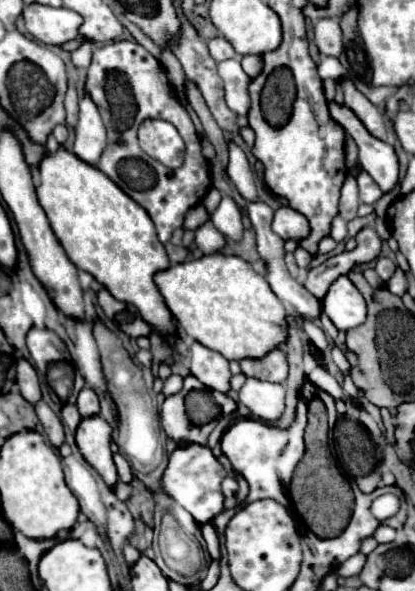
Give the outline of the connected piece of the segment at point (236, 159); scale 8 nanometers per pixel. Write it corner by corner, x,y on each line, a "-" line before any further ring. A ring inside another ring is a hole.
229,142
229,164
227,164
227,174
231,178
231,182
237,186
239,194
247,200
247,202
257,202
257,190
255,190
255,182
253,182
253,174
251,174
251,166
243,154
243,150

